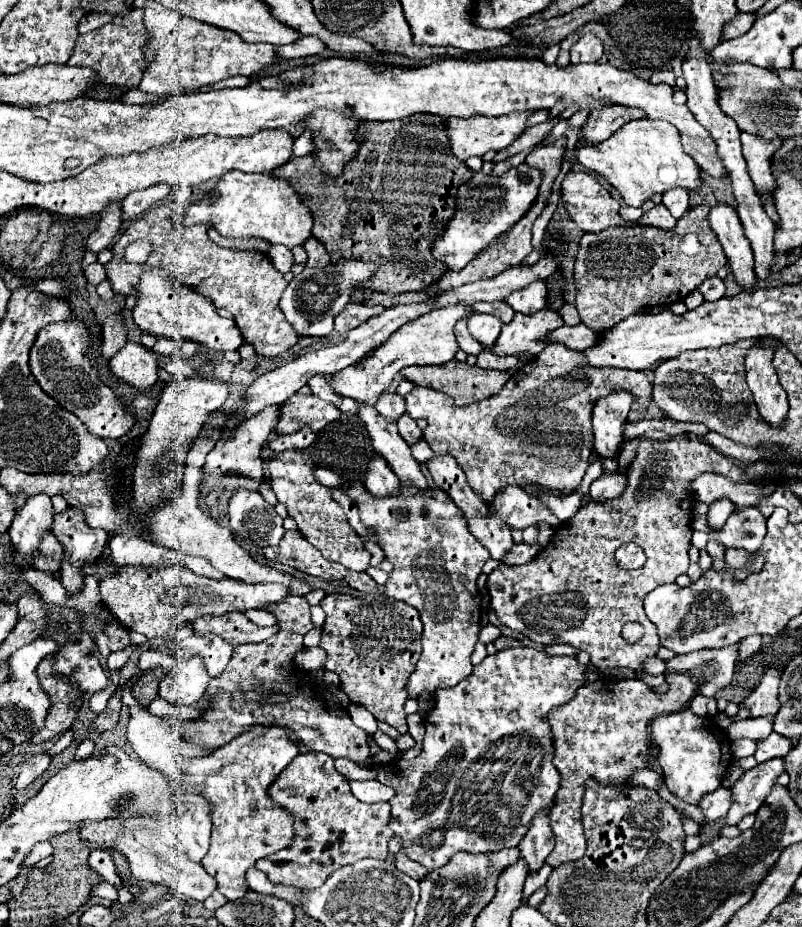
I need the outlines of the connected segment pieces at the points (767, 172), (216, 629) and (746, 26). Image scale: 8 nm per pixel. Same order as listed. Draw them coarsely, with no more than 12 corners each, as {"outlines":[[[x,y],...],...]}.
{"outlines":[[[741,134],[743,158],[763,202],[773,202],[775,176],[773,154],[781,148],[779,140],[759,140]],[[245,614],[203,616],[197,634],[217,634],[231,646],[259,644],[279,628],[253,624]],[[739,14],[727,24],[731,40],[747,34],[755,14]]]}

